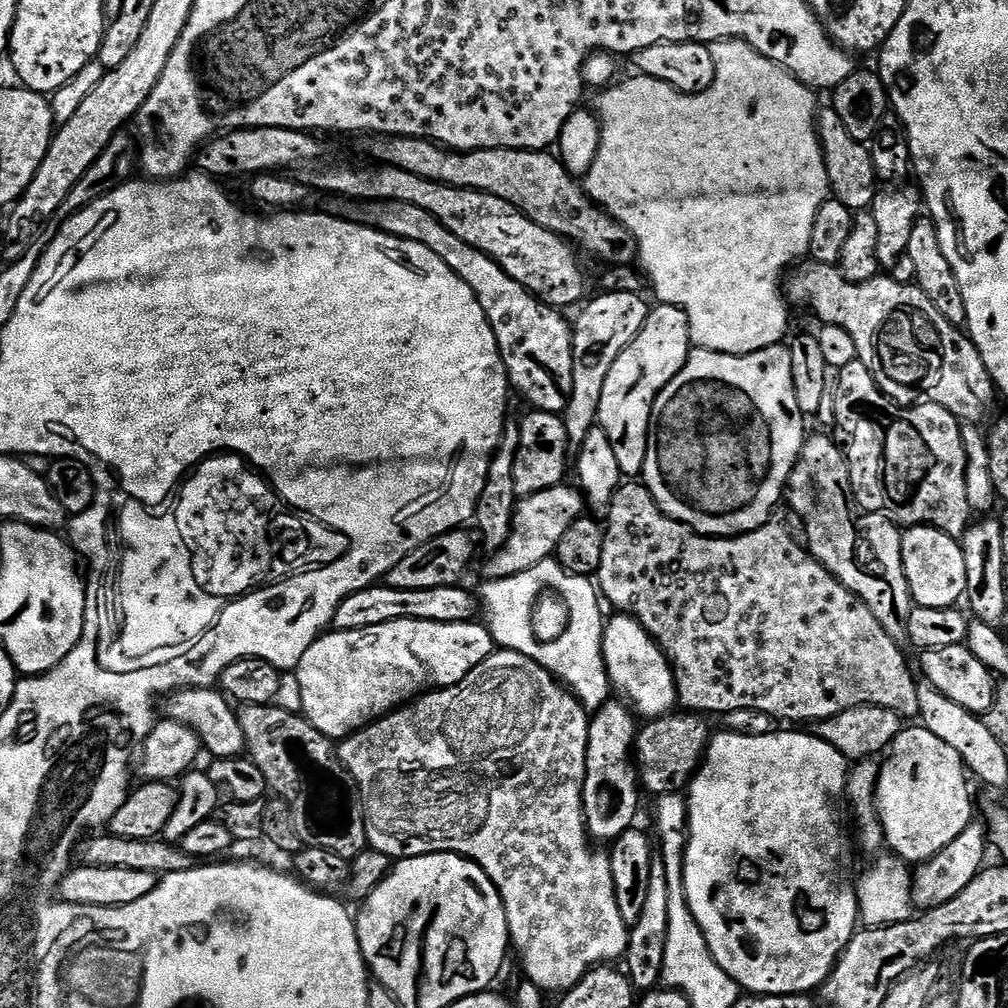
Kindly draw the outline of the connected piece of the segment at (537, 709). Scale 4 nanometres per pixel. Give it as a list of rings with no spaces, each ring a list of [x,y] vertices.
[[[496,650],[474,670],[470,670],[470,674],[462,678],[462,682],[449,688],[425,692],[396,711],[389,712],[381,720],[367,724],[338,744],[340,760],[352,777],[352,783],[356,785],[360,807],[364,809],[364,825],[369,845],[375,851],[393,858],[453,852],[473,860],[492,879],[502,898],[508,923],[508,938],[514,952],[520,955],[520,964],[528,975],[525,977],[539,986],[545,994],[571,992],[587,972],[619,961],[628,948],[630,925],[622,918],[622,910],[618,910],[618,898],[614,894],[612,857],[607,851],[595,852],[591,848],[593,845],[590,843],[588,827],[584,825],[584,779],[589,719],[589,713],[580,705],[580,701],[538,662],[516,652]]]

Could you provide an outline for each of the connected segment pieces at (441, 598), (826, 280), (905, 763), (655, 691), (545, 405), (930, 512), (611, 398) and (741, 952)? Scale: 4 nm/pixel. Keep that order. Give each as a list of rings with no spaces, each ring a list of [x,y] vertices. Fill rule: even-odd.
[[[373,586],[350,594],[338,606],[331,627],[337,632],[366,630],[366,626],[382,626],[382,622],[395,620],[429,620],[463,624],[477,619],[478,600],[464,586],[438,586],[434,590],[398,590],[387,586]]]
[[[808,258],[797,263],[783,277],[782,288],[789,305],[797,304],[800,308],[809,308],[820,319],[821,325],[829,324],[846,330],[846,334],[854,338],[857,360],[861,360],[868,368],[874,366],[874,357],[878,351],[876,339],[880,333],[880,327],[886,322],[886,318],[890,318],[890,314],[903,312],[910,306],[915,306],[915,308],[924,308],[932,312],[932,316],[940,320],[940,330],[944,332],[944,336],[952,336],[952,332],[958,329],[957,325],[952,324],[944,314],[935,309],[934,302],[930,302],[930,298],[926,298],[924,291],[917,288],[915,283],[903,284],[893,280],[888,274],[881,274],[872,280],[852,284],[840,273],[837,265],[820,264],[817,260]]]
[[[923,726],[915,727],[905,727],[900,731],[898,738],[886,753],[888,761],[880,764],[880,777],[876,783],[876,809],[880,811],[887,847],[912,866],[934,858],[943,848],[950,846],[950,842],[954,842],[958,834],[965,832],[974,820],[972,796],[968,793],[970,776],[962,758],[954,749],[946,746],[942,738],[930,734],[930,730]]]
[[[616,614],[613,617],[604,626],[604,660],[611,687],[621,692],[619,695],[637,717],[669,715],[677,707],[678,701],[676,680],[672,677],[672,666],[667,655],[635,616]]]
[[[342,196],[329,199],[327,215],[338,216],[352,224],[369,230],[384,232],[387,236],[418,242],[426,250],[434,250],[478,298],[482,314],[498,338],[498,350],[506,366],[508,383],[522,399],[537,412],[563,414],[570,402],[570,390],[574,380],[574,346],[572,345],[572,324],[564,321],[563,311],[551,308],[535,300],[526,289],[518,286],[498,262],[480,252],[474,246],[462,242],[458,234],[446,230],[434,214],[422,210],[422,206],[410,206],[410,202],[397,200],[346,200]]]
[[[920,402],[917,408],[908,408],[896,421],[891,421],[893,433],[904,427],[912,428],[912,432],[904,432],[904,436],[916,440],[916,444],[920,444],[920,436],[924,436],[924,472],[920,472],[920,468],[916,468],[916,472],[892,472],[892,476],[900,476],[900,484],[904,484],[904,476],[908,476],[904,488],[916,488],[916,492],[887,492],[888,500],[900,500],[900,519],[895,523],[928,525],[955,538],[963,537],[970,527],[968,516],[971,517],[973,511],[966,498],[966,450],[960,433],[961,421],[942,406]]]
[[[657,303],[649,311],[634,342],[630,342],[630,346],[626,346],[626,350],[618,354],[618,362],[610,366],[610,374],[606,374],[606,386],[602,386],[598,426],[606,430],[606,438],[610,438],[610,447],[618,458],[621,477],[636,478],[643,473],[652,407],[658,394],[688,361],[689,351],[690,337],[686,314],[681,308]]]
[[[792,730],[792,731],[796,731],[796,732],[764,732],[764,733],[762,733],[762,734],[761,734],[761,736],[747,736],[747,734],[746,734],[746,733],[744,733],[744,732],[720,732],[720,733],[718,733],[718,734],[717,734],[717,736],[716,736],[716,733],[715,733],[715,735],[713,735],[713,736],[712,736],[712,737],[711,737],[711,739],[709,739],[709,742],[708,742],[708,751],[707,751],[707,752],[705,752],[705,753],[704,753],[704,758],[703,758],[703,760],[701,760],[701,761],[700,761],[700,767],[699,767],[699,768],[697,768],[697,770],[696,770],[696,774],[695,774],[695,776],[693,776],[693,777],[692,777],[692,779],[691,779],[691,781],[690,781],[690,783],[689,783],[689,785],[688,785],[688,787],[687,787],[687,789],[686,789],[686,803],[687,803],[687,805],[688,805],[688,827],[687,827],[687,829],[686,829],[686,843],[685,843],[685,845],[684,845],[684,893],[685,893],[685,894],[686,894],[686,902],[687,902],[687,903],[688,903],[688,905],[689,905],[689,906],[690,906],[690,910],[691,910],[691,911],[692,911],[692,913],[693,913],[693,914],[694,914],[694,918],[695,918],[695,919],[696,919],[696,921],[697,921],[697,922],[698,922],[698,926],[699,926],[699,927],[700,927],[700,929],[701,929],[701,930],[702,930],[702,934],[703,934],[703,935],[704,935],[704,937],[705,937],[705,938],[706,938],[706,942],[707,942],[707,943],[708,943],[708,945],[709,945],[709,946],[710,946],[710,954],[711,954],[711,955],[712,955],[712,957],[713,957],[713,958],[715,958],[715,959],[716,959],[716,961],[717,961],[717,962],[718,962],[718,966],[722,966],[722,970],[723,970],[723,971],[724,971],[724,972],[725,972],[725,973],[726,973],[726,975],[727,975],[727,976],[729,976],[729,977],[730,977],[730,978],[731,978],[731,980],[735,980],[735,981],[736,981],[736,983],[737,983],[737,984],[739,984],[739,985],[740,985],[740,987],[741,987],[741,989],[743,989],[743,991],[744,991],[744,992],[745,992],[745,993],[748,993],[748,994],[755,994],[755,995],[758,995],[758,996],[798,996],[798,995],[801,995],[801,994],[812,994],[812,993],[815,993],[815,992],[816,992],[816,991],[817,991],[817,989],[819,989],[819,987],[820,987],[820,985],[821,985],[821,984],[823,984],[823,983],[824,983],[824,981],[825,981],[825,980],[827,980],[827,978],[828,978],[828,975],[830,975],[830,973],[831,973],[831,972],[832,972],[832,967],[834,967],[834,965],[836,965],[836,959],[837,959],[837,958],[839,958],[839,957],[840,957],[840,955],[842,955],[842,953],[844,953],[844,947],[846,947],[846,945],[848,945],[848,944],[849,944],[849,942],[851,942],[851,941],[852,941],[852,937],[853,937],[853,936],[855,936],[855,935],[856,935],[856,933],[857,933],[857,931],[858,931],[858,917],[859,917],[859,914],[860,914],[860,907],[859,907],[859,906],[858,906],[858,905],[857,905],[857,904],[856,904],[856,884],[855,884],[855,883],[854,883],[854,876],[851,876],[851,874],[850,874],[850,873],[848,873],[848,848],[847,848],[847,846],[846,846],[846,845],[844,845],[844,836],[843,836],[843,834],[842,834],[842,833],[840,833],[840,820],[839,820],[839,816],[840,816],[840,804],[841,804],[841,808],[842,808],[842,801],[843,801],[843,800],[844,800],[844,799],[845,799],[845,795],[844,795],[844,787],[845,787],[845,786],[846,786],[846,782],[847,782],[847,781],[848,781],[848,774],[849,774],[849,771],[850,771],[850,761],[849,761],[849,760],[848,760],[848,759],[846,759],[846,757],[845,757],[845,756],[844,756],[844,755],[843,755],[843,754],[841,754],[841,753],[840,753],[840,751],[838,751],[838,749],[836,749],[836,748],[835,748],[835,747],[834,747],[834,746],[830,746],[830,742],[826,742],[826,741],[825,741],[825,740],[824,740],[824,739],[822,739],[822,738],[821,738],[821,736],[817,736],[817,735],[815,735],[815,734],[813,734],[813,733],[812,733],[812,732],[811,732],[811,731],[808,731],[808,730]]]

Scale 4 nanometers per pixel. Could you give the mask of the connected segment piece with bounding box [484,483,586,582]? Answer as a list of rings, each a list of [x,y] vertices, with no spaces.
[[[562,483],[556,488],[542,490],[533,496],[523,497],[516,505],[516,513],[512,519],[510,538],[498,551],[491,553],[484,572],[489,581],[507,580],[514,574],[522,574],[530,570],[530,566],[538,566],[538,562],[549,559],[555,553],[558,542],[575,520],[580,519],[586,505],[583,495],[575,487],[568,488]]]

